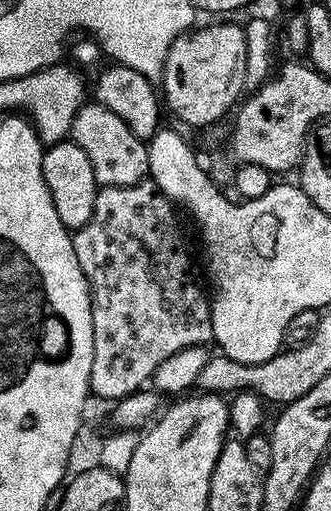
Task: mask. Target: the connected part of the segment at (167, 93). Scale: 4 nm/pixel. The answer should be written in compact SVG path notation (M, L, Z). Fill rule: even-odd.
M213 23L210 27L199 27L173 42L159 84L164 106L168 110L170 107L174 117L189 127L209 127L219 122L225 114L228 116L242 98L247 73L244 26Z

